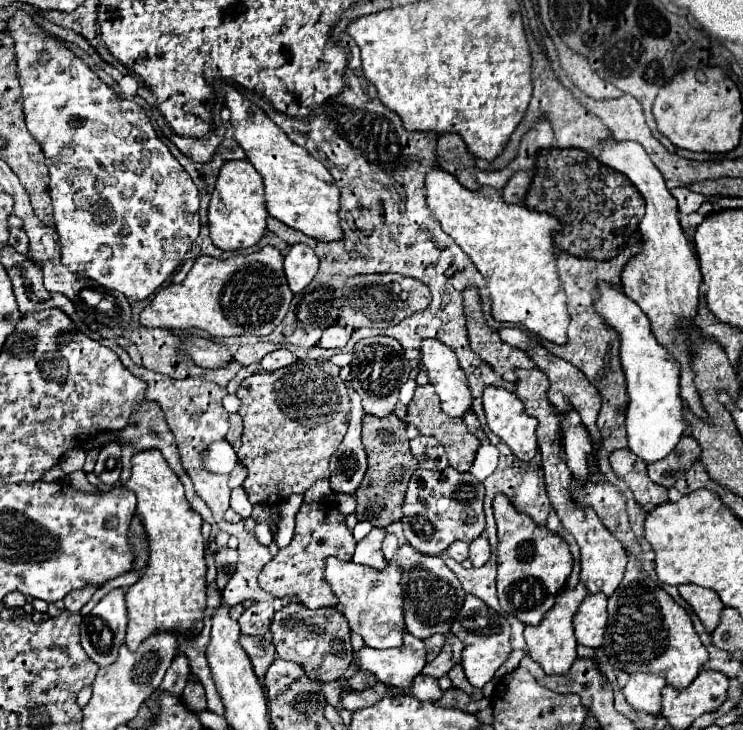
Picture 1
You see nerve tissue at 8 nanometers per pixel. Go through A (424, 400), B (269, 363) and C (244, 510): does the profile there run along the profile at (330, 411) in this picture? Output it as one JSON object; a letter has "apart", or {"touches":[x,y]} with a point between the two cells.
{"A":"apart","B":{"touches":[277,369]},"C":{"touches":[247,495]}}

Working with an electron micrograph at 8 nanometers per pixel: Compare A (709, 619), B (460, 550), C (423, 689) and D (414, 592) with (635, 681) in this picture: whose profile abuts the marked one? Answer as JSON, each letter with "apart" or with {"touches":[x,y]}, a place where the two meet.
{"A":"apart","B":"apart","C":"apart","D":"apart"}

